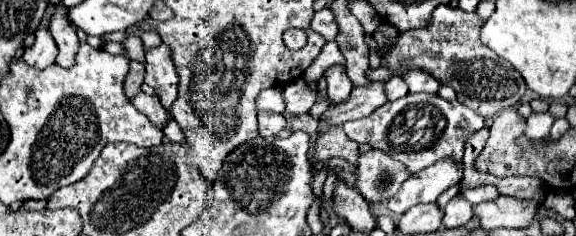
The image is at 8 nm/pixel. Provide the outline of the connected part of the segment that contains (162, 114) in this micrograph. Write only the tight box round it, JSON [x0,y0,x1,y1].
[132,93,170,129]

